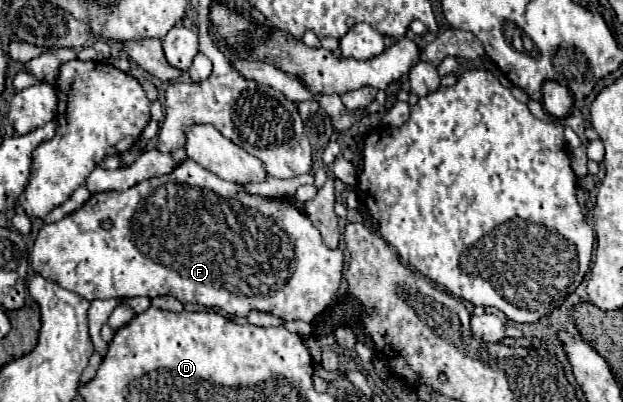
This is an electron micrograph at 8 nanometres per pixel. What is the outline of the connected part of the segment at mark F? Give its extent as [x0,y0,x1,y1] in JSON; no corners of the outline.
[31,160,343,322]

